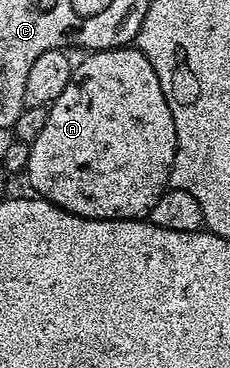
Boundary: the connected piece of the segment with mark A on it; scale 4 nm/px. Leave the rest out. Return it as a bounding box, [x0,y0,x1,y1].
[24,45,178,220]

